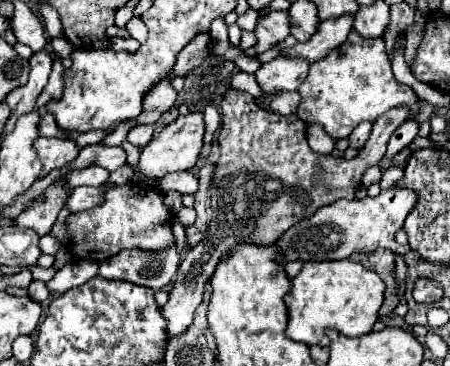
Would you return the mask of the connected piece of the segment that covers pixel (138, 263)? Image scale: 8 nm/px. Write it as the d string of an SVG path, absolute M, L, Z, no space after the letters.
M176 248L154 254L144 250L122 250L122 254L100 262L96 276L106 280L126 280L160 290L172 282L178 266L180 256L176 254Z

